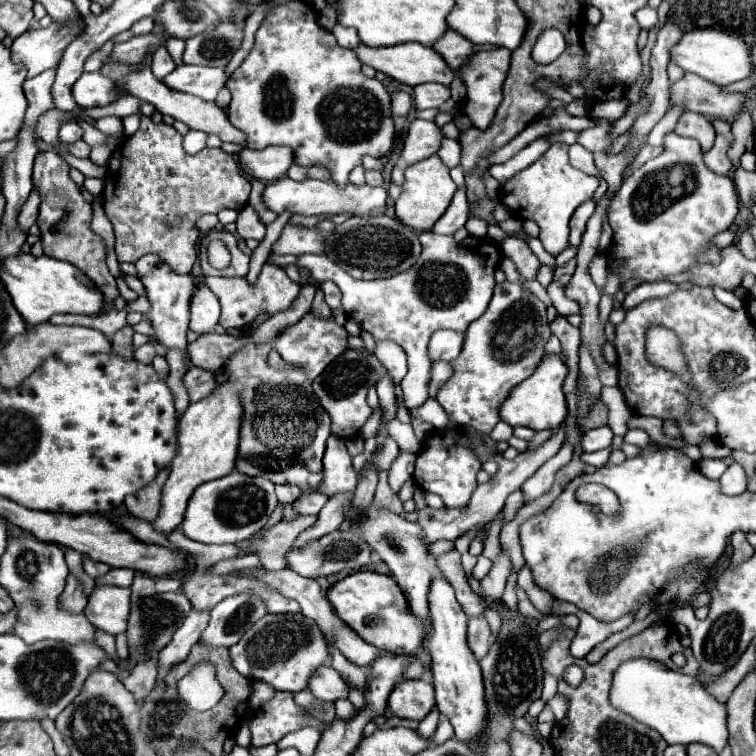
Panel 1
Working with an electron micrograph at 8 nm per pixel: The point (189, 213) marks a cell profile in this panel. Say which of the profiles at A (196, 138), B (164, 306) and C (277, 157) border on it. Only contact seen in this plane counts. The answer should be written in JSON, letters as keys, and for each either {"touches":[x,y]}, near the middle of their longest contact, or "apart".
{"A":{"touches":[190,153]},"B":{"touches":[164,262]},"C":{"touches":[241,170]}}

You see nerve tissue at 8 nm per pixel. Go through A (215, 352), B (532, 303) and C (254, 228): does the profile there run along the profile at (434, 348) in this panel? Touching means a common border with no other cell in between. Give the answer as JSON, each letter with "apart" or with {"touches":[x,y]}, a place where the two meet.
{"A":"apart","B":{"touches":[461,348]},"C":"apart"}

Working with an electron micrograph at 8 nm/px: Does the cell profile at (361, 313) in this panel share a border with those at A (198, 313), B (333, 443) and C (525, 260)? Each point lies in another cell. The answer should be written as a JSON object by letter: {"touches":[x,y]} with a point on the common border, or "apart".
{"A":"apart","B":"apart","C":{"touches":[501,250]}}

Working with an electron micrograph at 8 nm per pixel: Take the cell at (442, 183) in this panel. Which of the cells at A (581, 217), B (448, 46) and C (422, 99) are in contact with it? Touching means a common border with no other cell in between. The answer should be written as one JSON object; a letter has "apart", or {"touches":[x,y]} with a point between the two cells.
{"A":"apart","B":"apart","C":"apart"}

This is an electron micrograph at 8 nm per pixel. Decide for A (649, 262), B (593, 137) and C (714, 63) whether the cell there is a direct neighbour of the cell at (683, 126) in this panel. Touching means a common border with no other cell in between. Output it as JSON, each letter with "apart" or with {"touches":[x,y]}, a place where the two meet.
{"A":{"touches":[690,137]},"B":"apart","C":"apart"}

